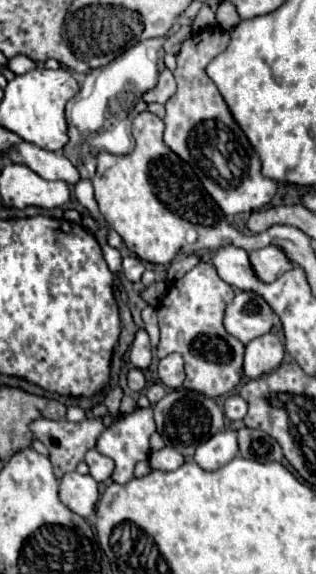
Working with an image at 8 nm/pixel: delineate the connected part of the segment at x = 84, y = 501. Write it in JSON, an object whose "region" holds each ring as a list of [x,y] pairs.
{"region":[[[67,473],[59,485],[59,499],[81,517],[89,517],[99,499],[99,485],[91,475]]]}

